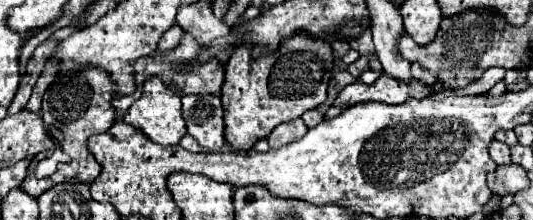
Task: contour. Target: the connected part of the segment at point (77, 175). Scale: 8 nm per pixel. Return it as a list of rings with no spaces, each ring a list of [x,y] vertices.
[[[101,67],[61,69],[55,75],[55,81],[49,85],[49,89],[43,95],[41,113],[43,113],[43,121],[45,121],[55,145],[61,151],[65,151],[71,157],[71,161],[69,163],[59,163],[57,171],[47,179],[37,179],[35,173],[27,173],[27,177],[21,185],[23,191],[27,191],[33,197],[39,197],[39,193],[43,193],[47,187],[51,187],[55,183],[63,183],[63,181],[91,183],[101,173],[101,165],[97,163],[97,159],[89,151],[87,139],[91,135],[107,131],[115,123],[117,111],[111,105],[111,101],[119,95],[115,93],[113,85],[115,85],[115,81],[111,79],[111,73],[107,73]]]

